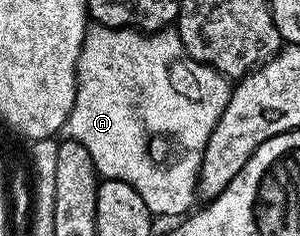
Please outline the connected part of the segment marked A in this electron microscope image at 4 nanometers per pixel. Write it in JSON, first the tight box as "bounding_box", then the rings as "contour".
{"bounding_box":[64,25,232,217],"contour":[[[90,25],[86,28],[86,36],[82,42],[80,55],[78,57],[78,76],[76,77],[76,101],[72,113],[68,117],[64,128],[69,138],[75,139],[88,149],[89,156],[96,165],[99,176],[102,179],[115,179],[124,181],[144,197],[144,205],[148,205],[151,216],[178,215],[182,217],[195,206],[196,192],[198,190],[198,170],[204,157],[204,149],[208,145],[208,137],[212,137],[212,129],[216,129],[216,123],[224,113],[224,109],[230,100],[232,90],[231,80],[203,63],[187,55],[184,45],[180,41],[177,30],[163,29],[153,33],[143,33],[133,29],[119,29],[117,27],[104,27],[101,25]]]}

